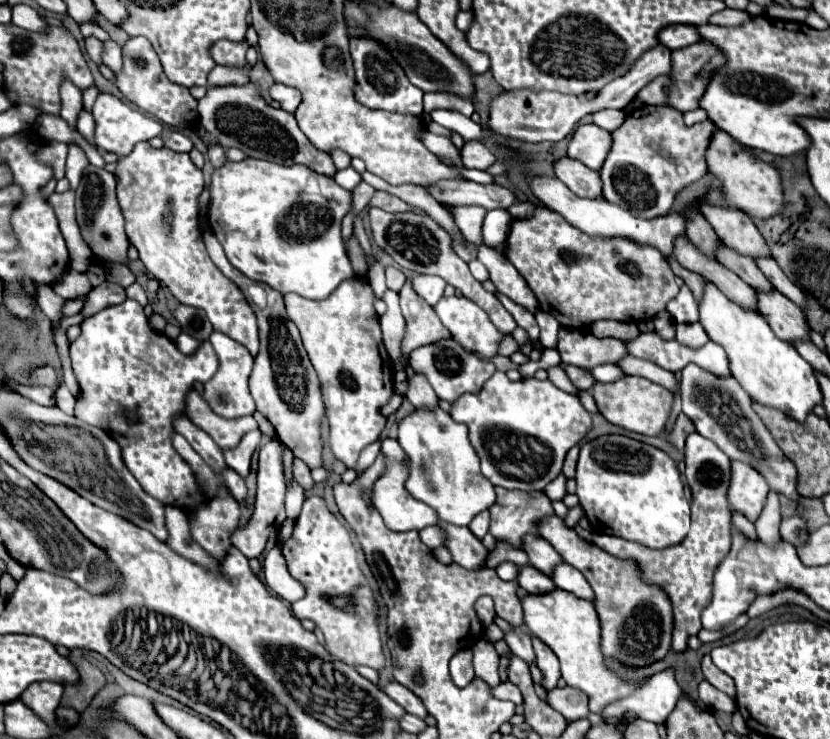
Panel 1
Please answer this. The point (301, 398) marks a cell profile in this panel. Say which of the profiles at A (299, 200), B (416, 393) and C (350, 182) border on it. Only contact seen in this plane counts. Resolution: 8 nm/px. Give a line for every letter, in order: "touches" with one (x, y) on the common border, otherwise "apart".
A: touches (274, 289)
B: apart
C: apart

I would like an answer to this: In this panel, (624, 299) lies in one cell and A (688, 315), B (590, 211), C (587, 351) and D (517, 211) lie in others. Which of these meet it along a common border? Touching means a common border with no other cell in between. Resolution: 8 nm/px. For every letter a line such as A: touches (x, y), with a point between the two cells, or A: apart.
A: touches (672, 298)
B: touches (600, 236)
C: touches (574, 327)
D: touches (528, 217)

